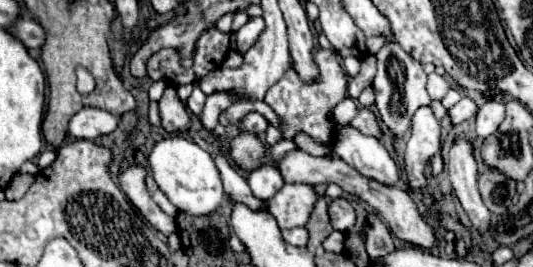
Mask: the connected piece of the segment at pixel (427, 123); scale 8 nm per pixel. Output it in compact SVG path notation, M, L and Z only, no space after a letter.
M423 106L413 116L411 136L405 148L405 172L407 184L411 190L419 190L427 196L427 180L425 180L425 166L429 160L441 152L441 124L433 116L429 106Z

